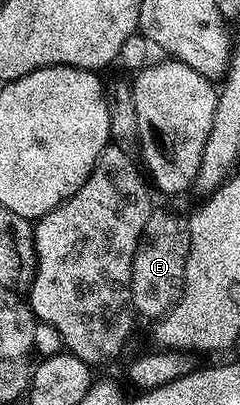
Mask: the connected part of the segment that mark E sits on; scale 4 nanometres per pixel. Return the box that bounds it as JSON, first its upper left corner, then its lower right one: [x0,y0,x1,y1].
[130,208,190,321]

